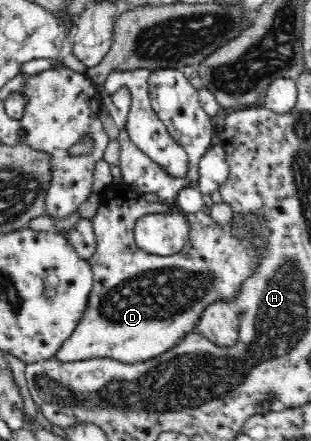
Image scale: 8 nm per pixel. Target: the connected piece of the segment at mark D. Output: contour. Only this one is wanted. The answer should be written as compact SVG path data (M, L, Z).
M112 184L101 196L101 204L97 209L97 214L93 218L92 226L96 236L96 251L93 256L88 259L92 266L94 274L94 283L92 284L92 291L85 312L77 325L77 328L71 333L71 336L62 344L62 347L57 351L54 356L55 359L61 362L77 362L82 360L91 360L98 358L109 358L117 361L121 361L127 364L140 363L141 361L151 360L172 348L175 348L181 340L183 340L189 333L197 331L198 320L201 318L202 312L207 306L219 301L234 302L236 296L242 289L242 284L249 278L252 277L258 269L258 264L262 259L262 252L266 249L266 236L262 234L262 228L265 224L265 219L261 215L257 215L256 212L241 212L241 215L233 216L232 220L225 225L219 225L215 223L211 216L207 216L203 211L189 214L189 238L185 242L185 246L181 249L181 252L175 253L171 256L157 256L153 253L145 252L137 246L133 227L137 219L143 218L151 213L165 212L168 210L167 205L161 202L148 202L144 197L143 193L131 189L130 186L123 184Z

